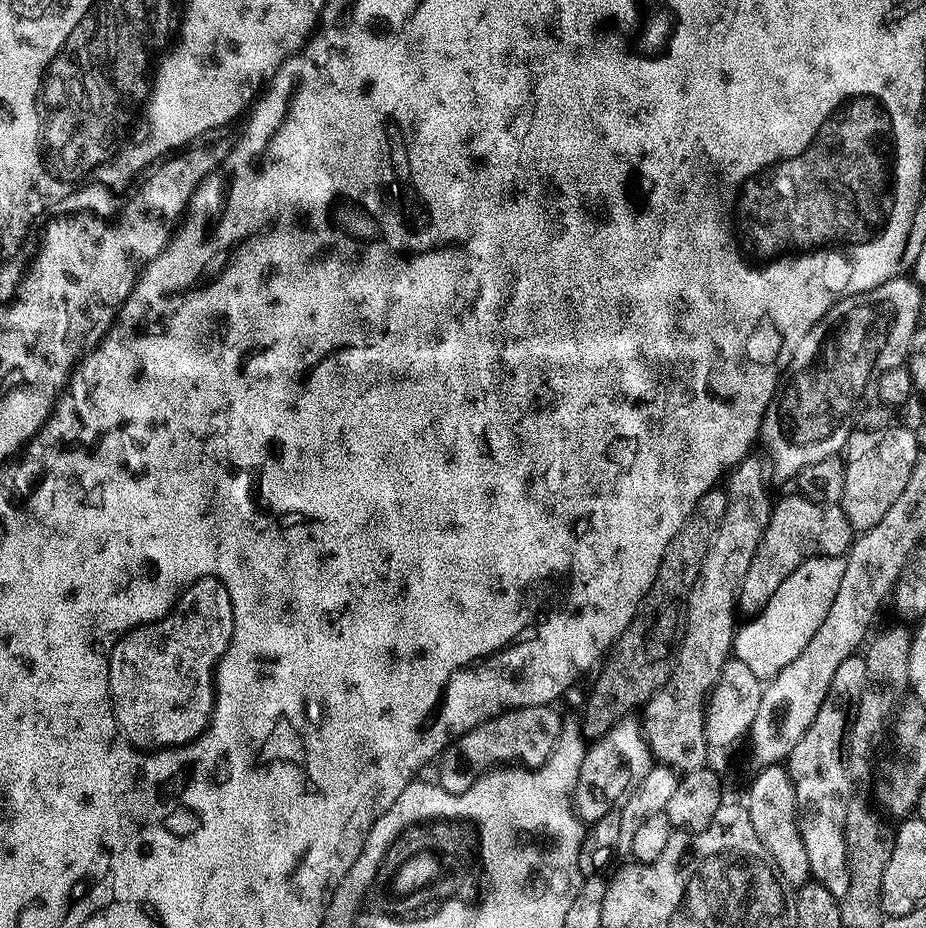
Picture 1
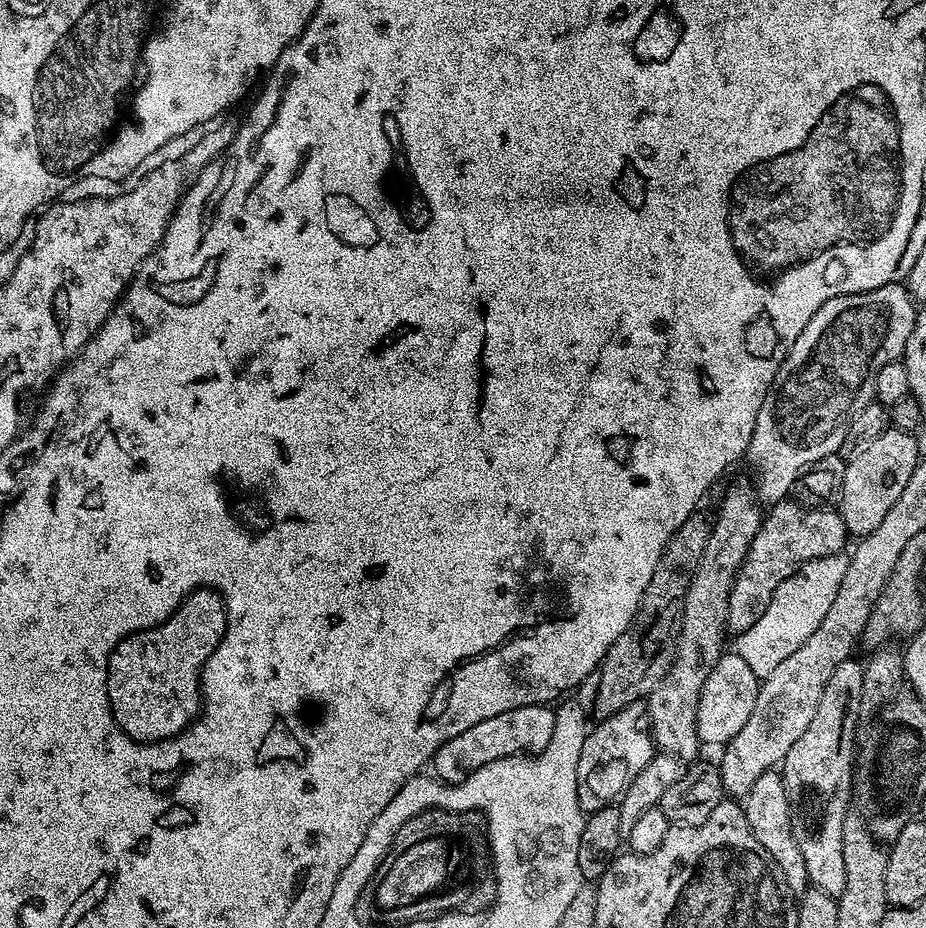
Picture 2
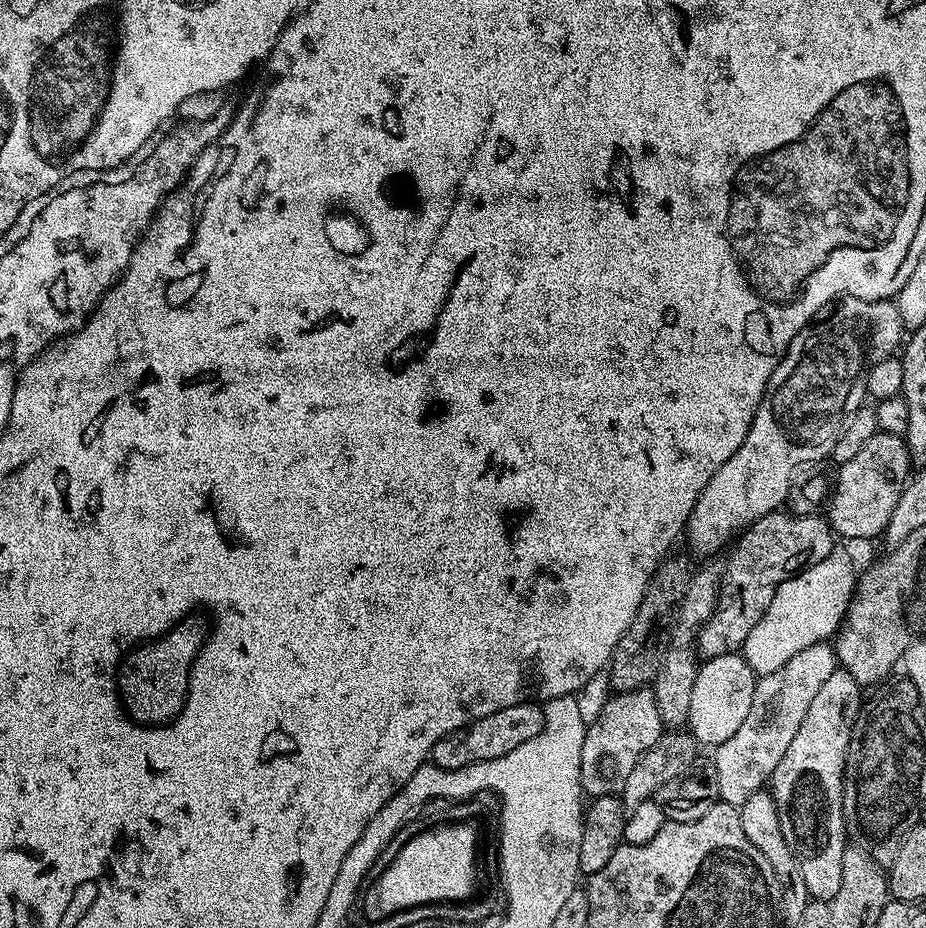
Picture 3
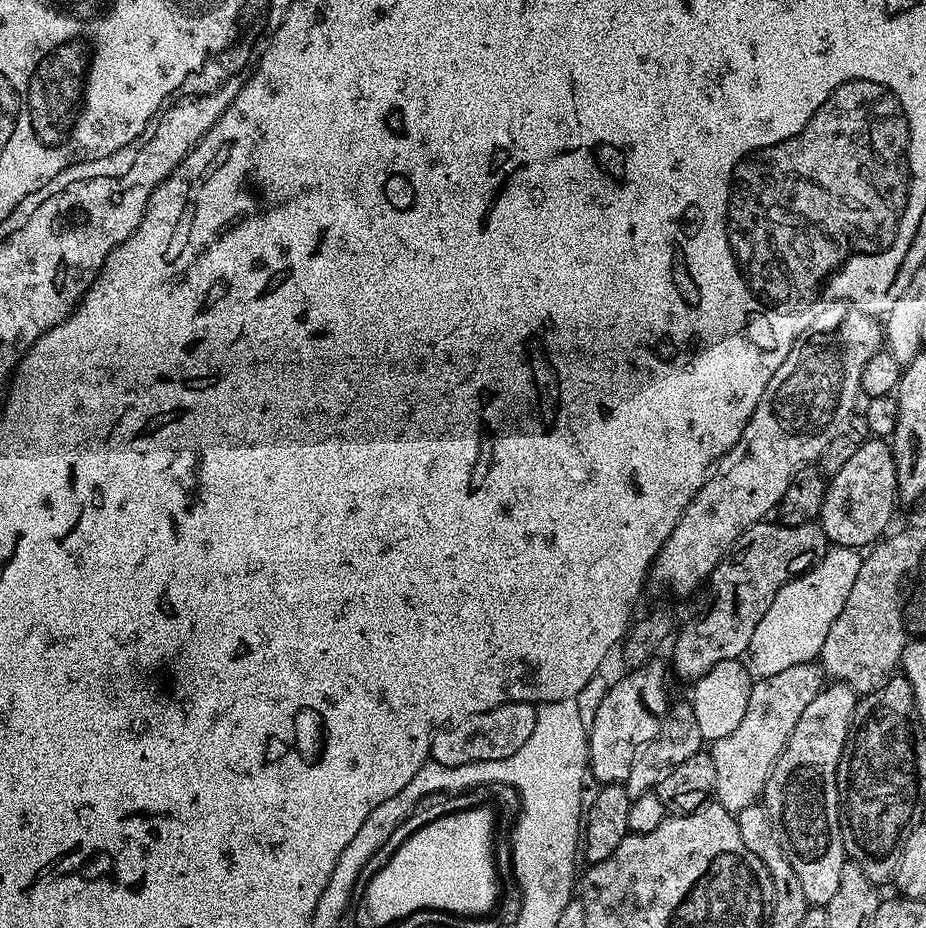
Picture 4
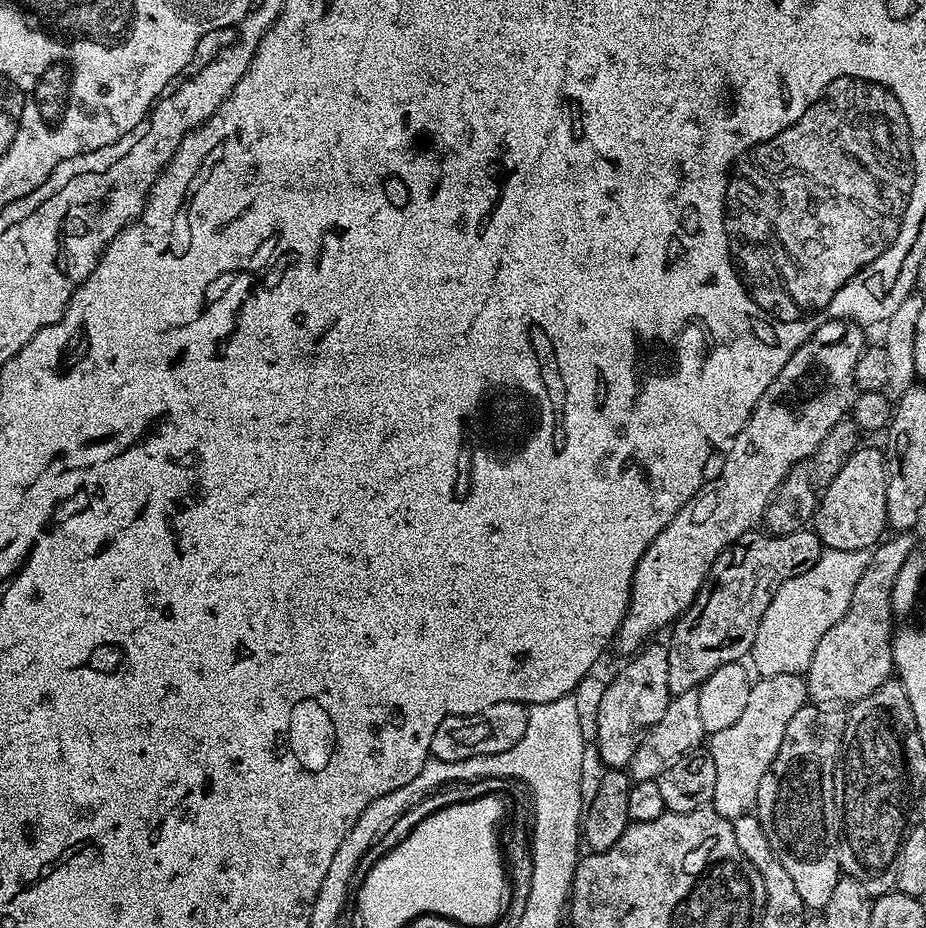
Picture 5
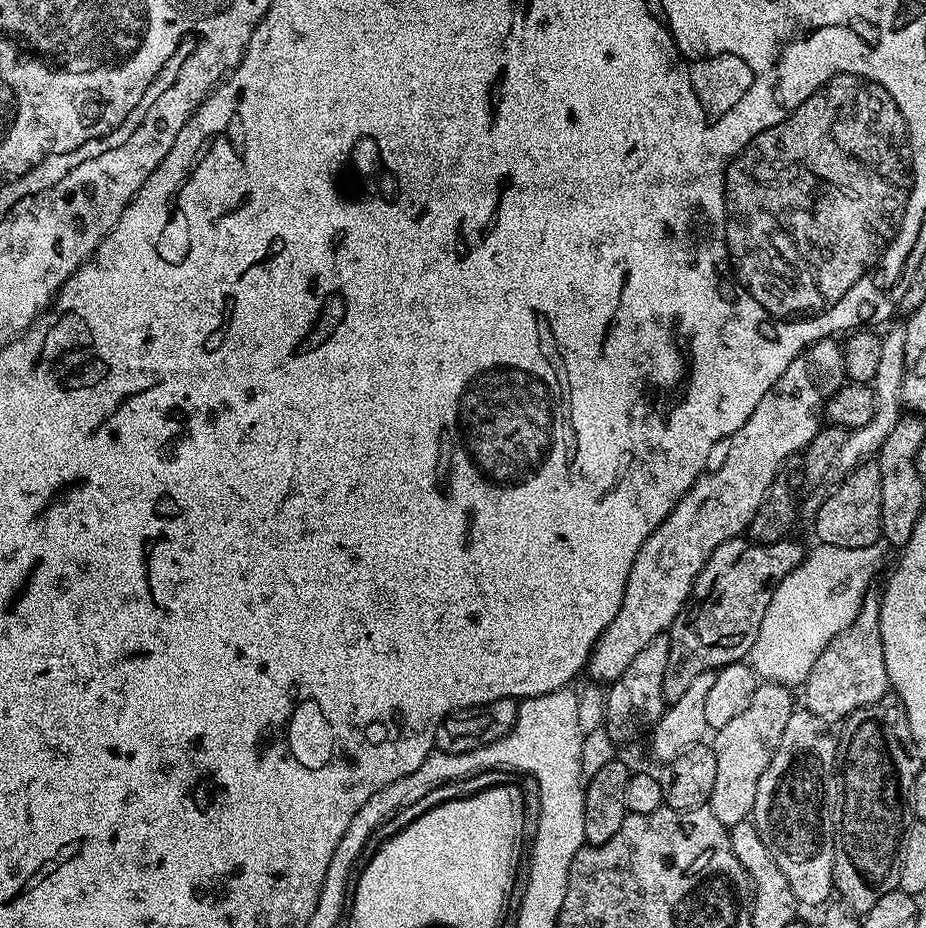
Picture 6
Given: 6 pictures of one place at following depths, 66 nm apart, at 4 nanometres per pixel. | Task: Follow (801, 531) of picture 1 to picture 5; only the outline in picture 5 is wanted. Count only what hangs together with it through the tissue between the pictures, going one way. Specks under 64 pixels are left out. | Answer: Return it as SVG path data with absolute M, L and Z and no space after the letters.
M753 530L742 538L738 538L710 566L704 585L685 612L680 613L679 620L671 625L672 637L666 640L670 671L668 675L668 691L672 696L686 694L699 689L718 666L726 666L743 661L751 653L754 646L754 634L758 634L758 626L762 626L762 614L766 614L766 606L778 594L778 586L814 566L818 562L822 545L815 531L805 530L794 534L773 536L767 530Z

